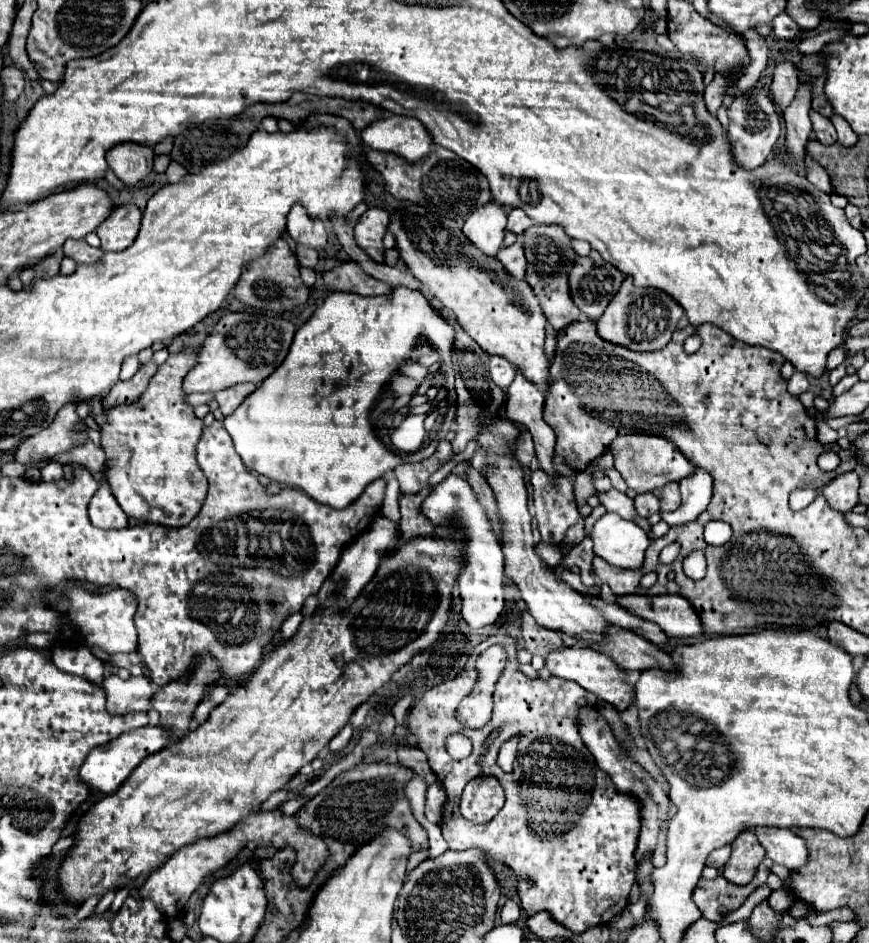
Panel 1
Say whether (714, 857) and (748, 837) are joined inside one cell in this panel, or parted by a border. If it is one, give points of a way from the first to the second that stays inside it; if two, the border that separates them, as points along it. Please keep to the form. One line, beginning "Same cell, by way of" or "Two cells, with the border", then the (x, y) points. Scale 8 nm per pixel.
Two cells, with the border (719, 872), (724, 868), (724, 865), (726, 865), (728, 859), (730, 858), (731, 844)

